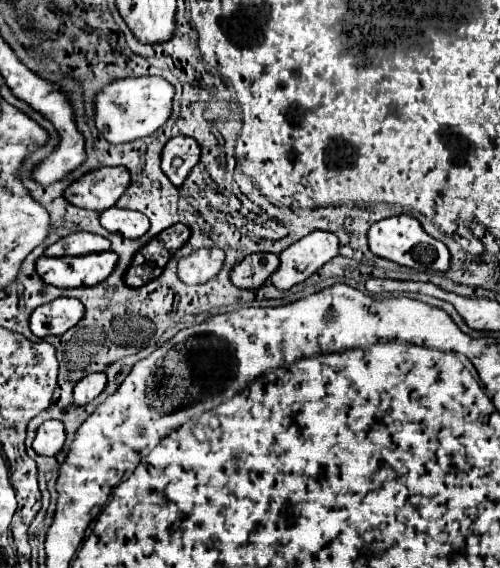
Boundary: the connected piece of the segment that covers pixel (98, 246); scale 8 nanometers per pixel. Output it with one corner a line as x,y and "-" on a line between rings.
75,232
51,244
45,250
45,254
47,256
85,256
93,252
105,252
109,248
111,248
111,242
103,236
97,236
91,232

